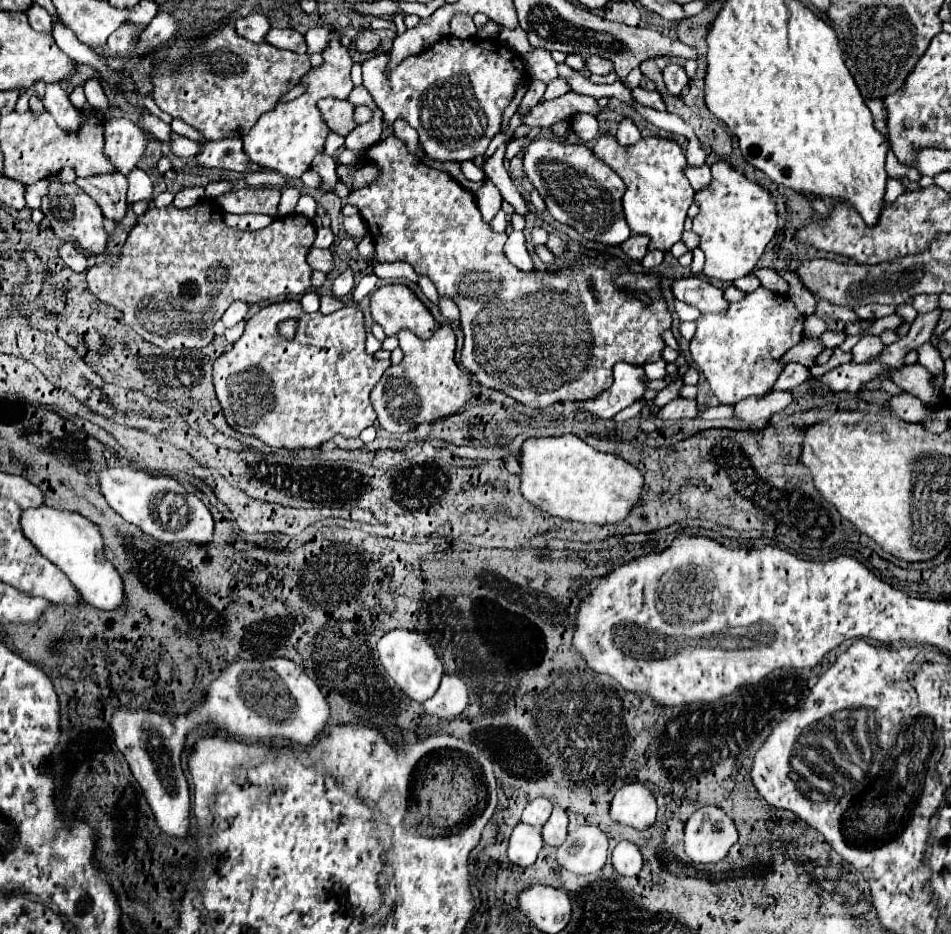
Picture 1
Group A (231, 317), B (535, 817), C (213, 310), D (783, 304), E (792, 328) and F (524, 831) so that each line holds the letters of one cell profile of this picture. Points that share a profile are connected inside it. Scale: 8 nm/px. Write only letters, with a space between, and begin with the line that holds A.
A
B
C
D E
F

